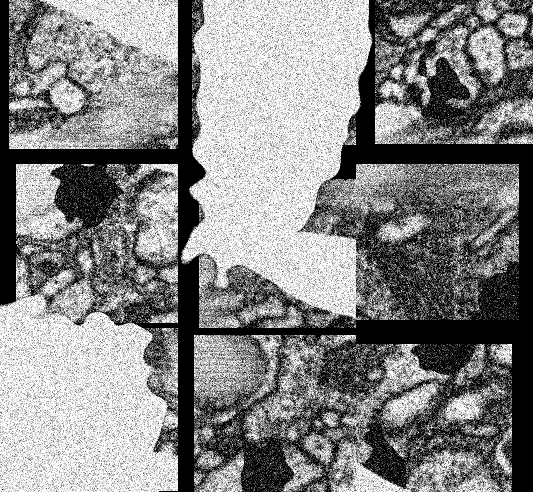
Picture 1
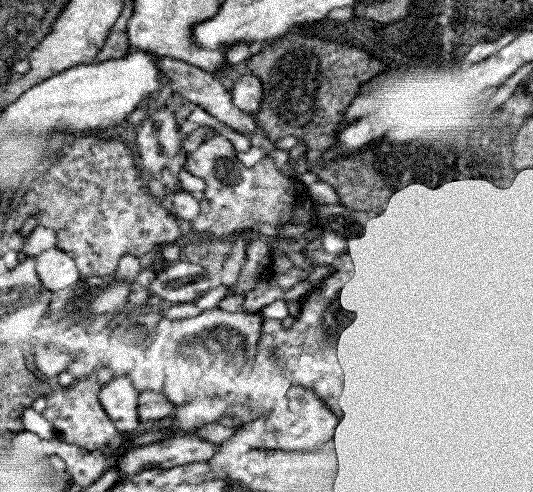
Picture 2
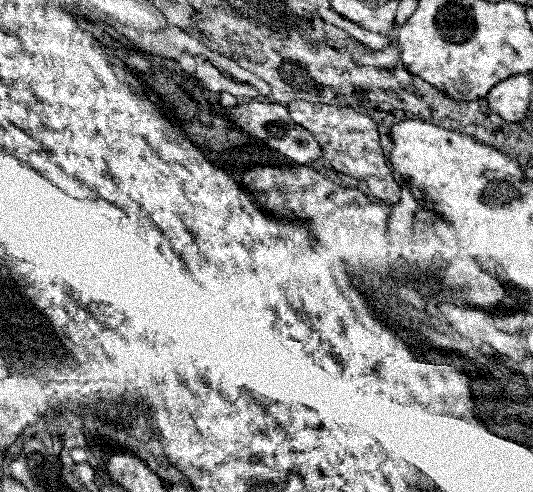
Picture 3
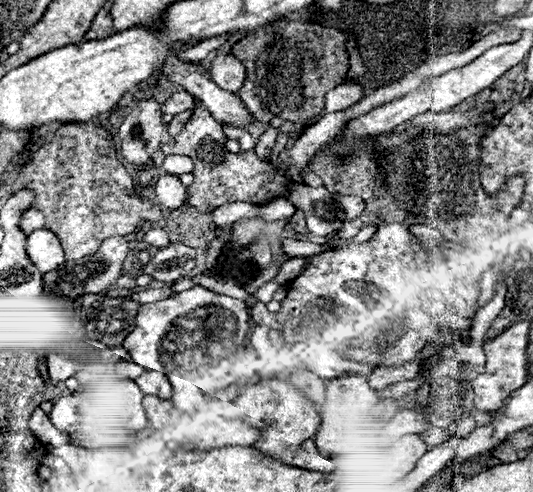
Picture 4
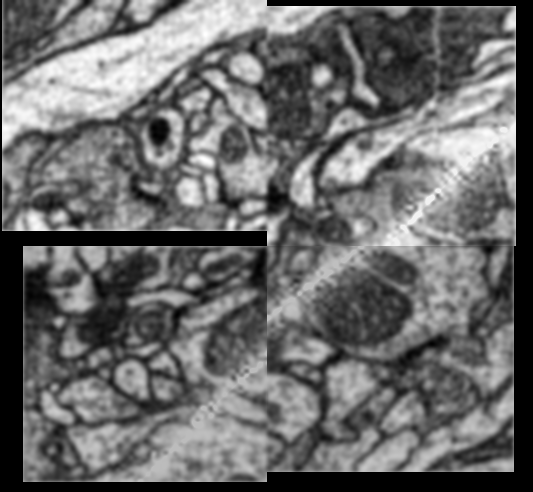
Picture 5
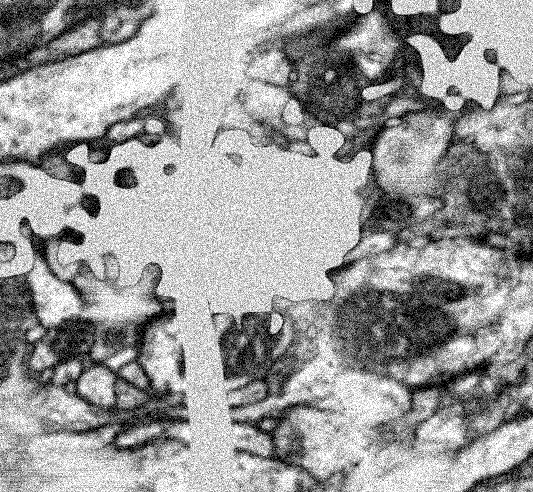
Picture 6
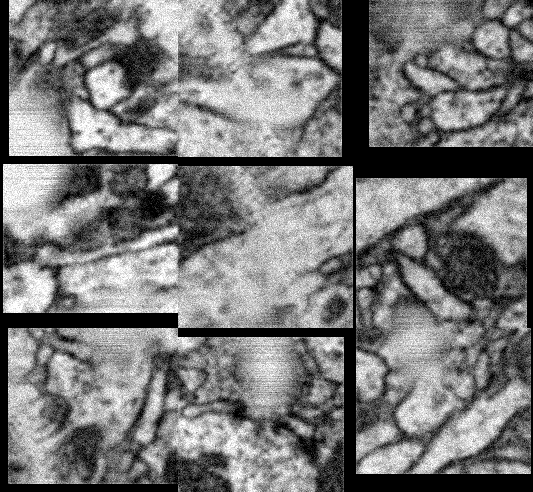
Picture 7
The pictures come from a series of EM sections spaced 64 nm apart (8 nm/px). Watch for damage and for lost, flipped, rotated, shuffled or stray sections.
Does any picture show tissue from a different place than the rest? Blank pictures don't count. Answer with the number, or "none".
3

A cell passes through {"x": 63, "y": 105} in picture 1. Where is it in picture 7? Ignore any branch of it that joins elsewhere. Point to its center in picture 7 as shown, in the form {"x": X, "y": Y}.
{"x": 109, "y": 83}

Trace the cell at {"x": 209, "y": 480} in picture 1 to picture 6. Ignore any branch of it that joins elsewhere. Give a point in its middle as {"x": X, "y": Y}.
{"x": 325, "y": 443}

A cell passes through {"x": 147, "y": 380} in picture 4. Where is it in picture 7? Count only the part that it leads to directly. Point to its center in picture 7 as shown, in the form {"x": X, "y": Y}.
{"x": 530, "y": 31}

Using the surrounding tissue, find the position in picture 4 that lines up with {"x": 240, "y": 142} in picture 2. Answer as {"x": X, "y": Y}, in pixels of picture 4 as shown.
{"x": 225, "y": 124}

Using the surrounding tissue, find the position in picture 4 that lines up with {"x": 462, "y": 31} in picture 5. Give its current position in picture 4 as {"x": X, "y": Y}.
{"x": 457, "y": 13}

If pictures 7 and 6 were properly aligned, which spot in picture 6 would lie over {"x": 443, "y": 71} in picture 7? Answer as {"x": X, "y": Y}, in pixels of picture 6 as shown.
{"x": 45, "y": 415}

